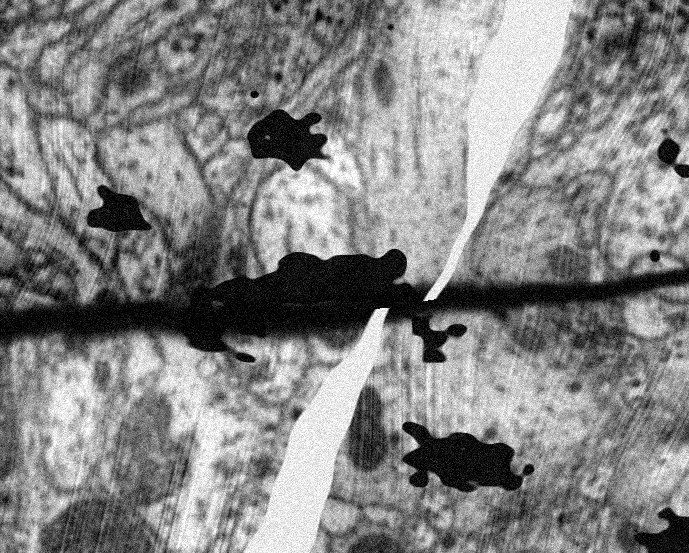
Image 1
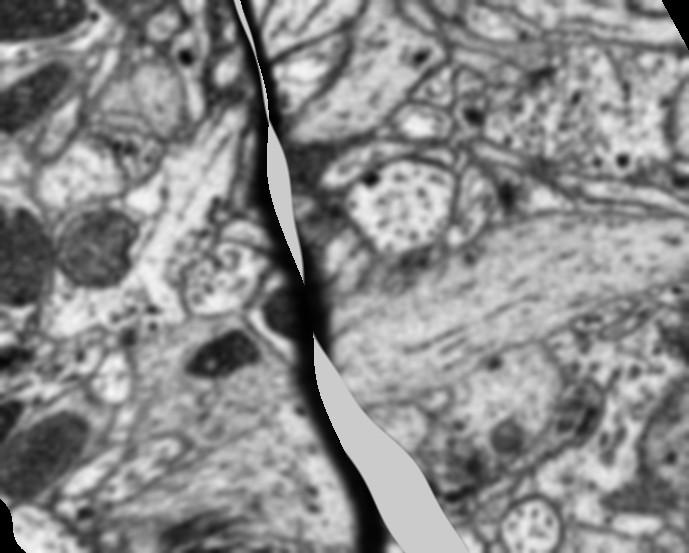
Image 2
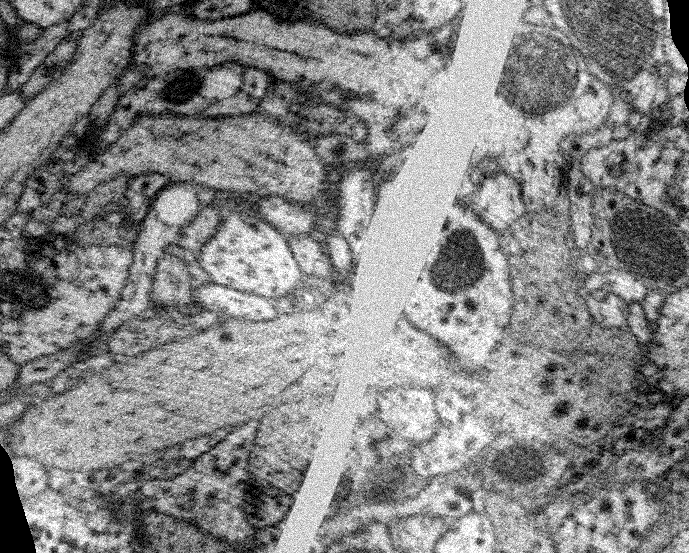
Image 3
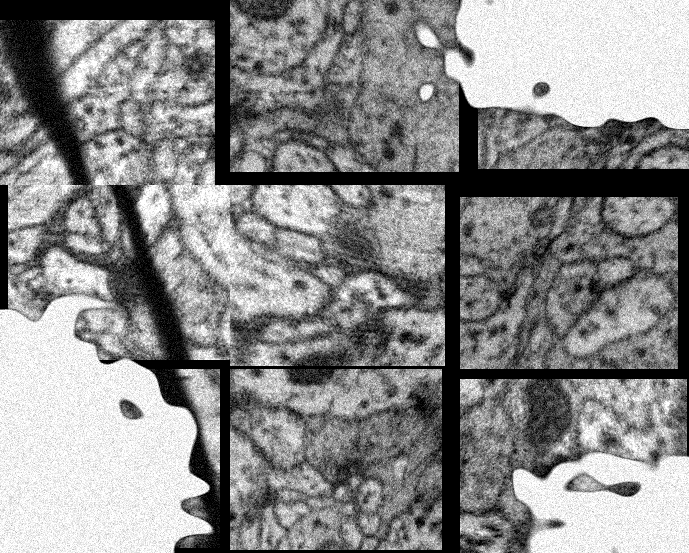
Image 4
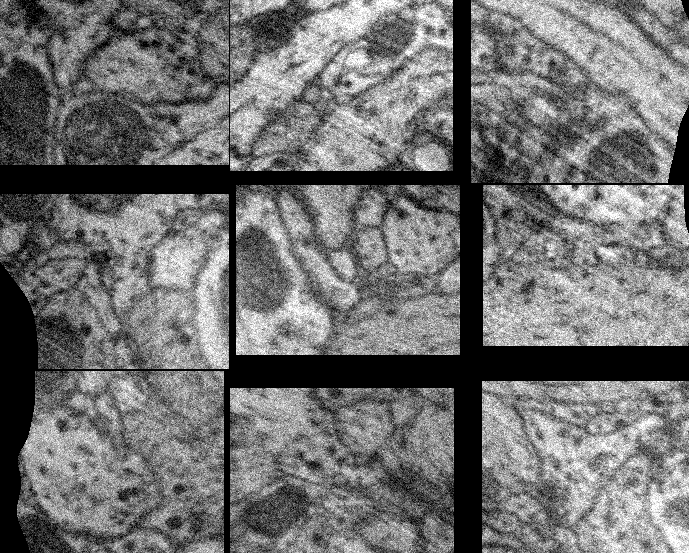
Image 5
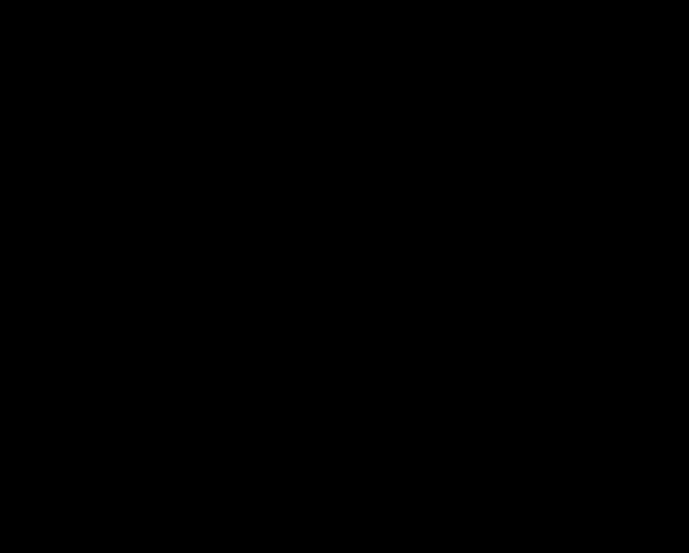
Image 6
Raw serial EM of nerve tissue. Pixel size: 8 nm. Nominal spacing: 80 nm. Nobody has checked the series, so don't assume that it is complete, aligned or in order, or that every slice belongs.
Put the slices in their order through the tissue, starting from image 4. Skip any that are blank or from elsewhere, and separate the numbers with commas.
4, 5, 3, 2, 1

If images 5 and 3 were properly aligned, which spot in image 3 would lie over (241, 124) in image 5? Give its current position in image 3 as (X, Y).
(363, 87)

